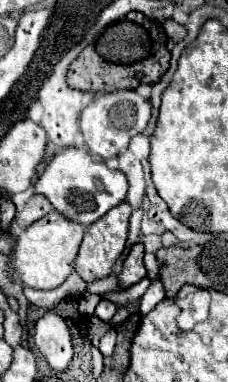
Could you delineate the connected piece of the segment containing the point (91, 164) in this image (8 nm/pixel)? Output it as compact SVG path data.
M64 148L56 152L46 170L40 174L36 182L36 192L44 194L52 202L54 210L64 214L66 218L76 220L82 226L90 226L108 210L126 202L128 180L120 170L112 170L106 166L104 160L94 158L86 148Z

